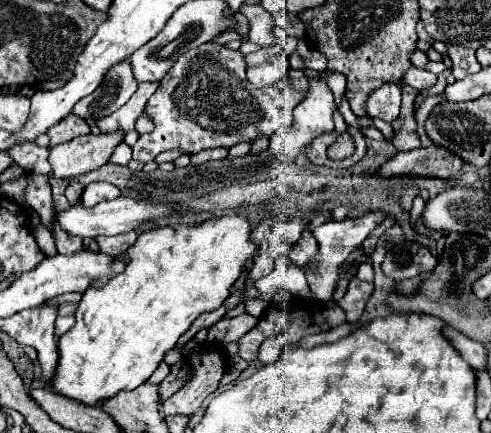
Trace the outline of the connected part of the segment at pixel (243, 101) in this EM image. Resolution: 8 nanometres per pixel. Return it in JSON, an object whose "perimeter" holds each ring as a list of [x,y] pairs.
{"perimeter":[[[205,43],[181,55],[147,101],[145,115],[153,121],[155,129],[139,137],[133,147],[133,159],[149,163],[159,153],[171,149],[179,149],[185,155],[215,147],[229,149],[237,143],[253,143],[259,137],[271,137],[279,129],[289,129],[293,125],[293,109],[303,99],[301,93],[291,89],[287,79],[281,79],[279,107],[275,107],[275,95],[253,87],[245,77],[245,69],[241,51],[227,49],[219,43]]]}

